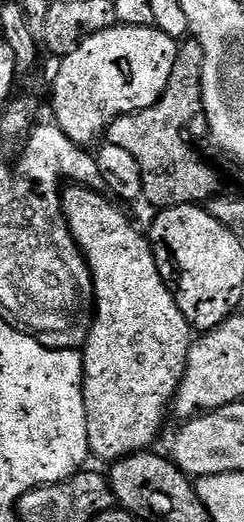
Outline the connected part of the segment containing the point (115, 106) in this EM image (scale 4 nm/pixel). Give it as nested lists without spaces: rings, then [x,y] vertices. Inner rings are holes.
[[[118,26],[91,34],[79,42],[75,50],[60,57],[58,64],[61,65],[53,80],[52,119],[71,142],[82,146],[96,145],[108,133],[113,121],[150,108],[165,93],[178,47],[178,41],[155,26]]]

